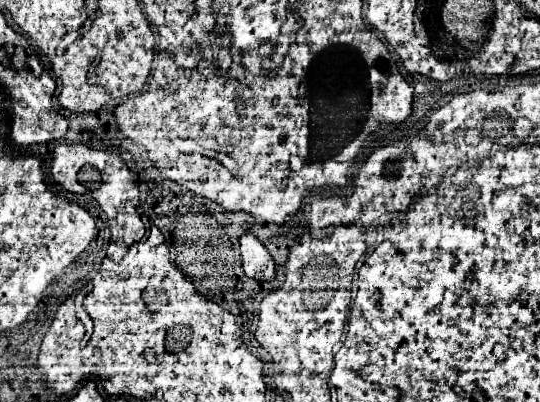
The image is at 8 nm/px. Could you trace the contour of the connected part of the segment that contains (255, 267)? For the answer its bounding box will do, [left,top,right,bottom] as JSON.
[239,231,275,281]

